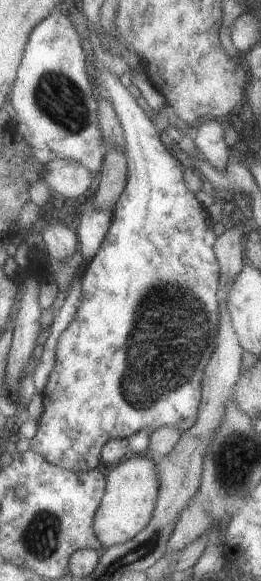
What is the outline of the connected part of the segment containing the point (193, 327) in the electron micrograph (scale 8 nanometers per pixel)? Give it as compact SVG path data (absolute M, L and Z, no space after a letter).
M94 61L97 70L97 81L106 89L106 96L117 109L120 121L125 129L127 139L127 160L129 163L129 180L127 190L117 201L114 222L109 229L105 242L95 258L88 263L83 279L83 304L78 317L70 324L70 327L60 336L57 347L56 367L52 370L50 381L42 394L44 410L40 415L40 427L36 437L30 441L30 447L35 452L43 455L47 460L60 467L69 470L90 471L98 468L101 459L101 449L110 440L116 438L129 438L142 430L150 430L154 433L162 426L176 426L182 431L189 430L199 418L201 401L203 400L203 381L213 353L217 347L217 337L221 323L221 303L219 290L221 289L221 263L219 262L215 245L219 236L215 232L215 221L212 220L208 209L198 201L194 192L188 189L184 181L185 167L166 149L162 143L160 134L164 131L164 124L154 123L146 115L136 98L127 87L120 83L117 75L109 73L102 65Z

